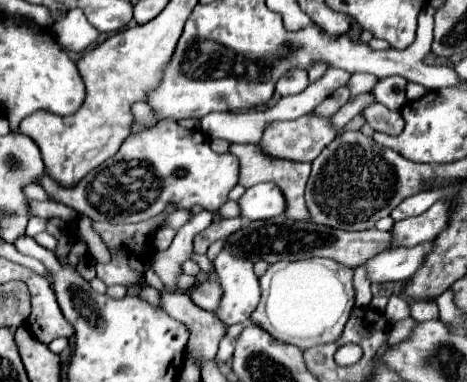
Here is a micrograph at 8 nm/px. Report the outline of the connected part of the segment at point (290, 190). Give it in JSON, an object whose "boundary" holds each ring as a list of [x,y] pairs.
{"boundary":[[[232,144],[230,154],[234,154],[240,162],[240,174],[238,174],[238,184],[240,186],[250,188],[250,186],[260,184],[260,182],[274,182],[286,198],[286,216],[292,218],[292,220],[300,220],[300,222],[310,222],[312,220],[310,212],[306,208],[306,202],[304,202],[304,186],[306,186],[306,180],[310,176],[310,164],[282,162],[282,160],[266,158],[264,154],[258,154],[256,144]]]}

